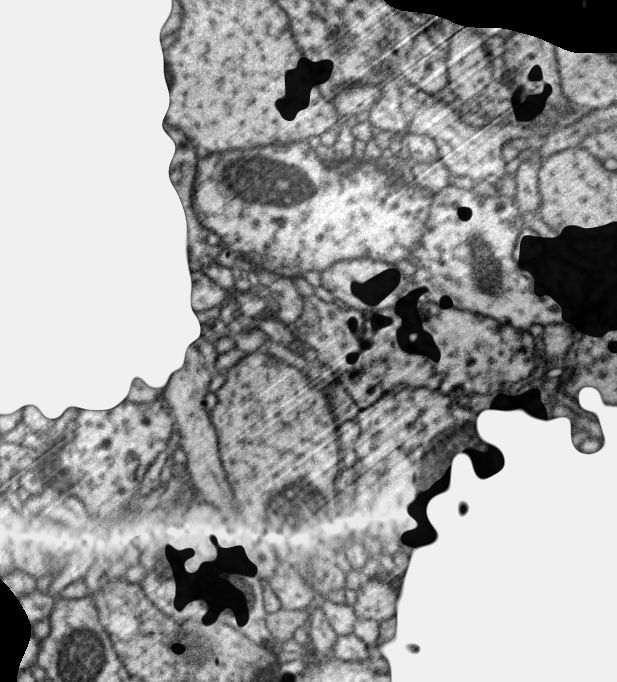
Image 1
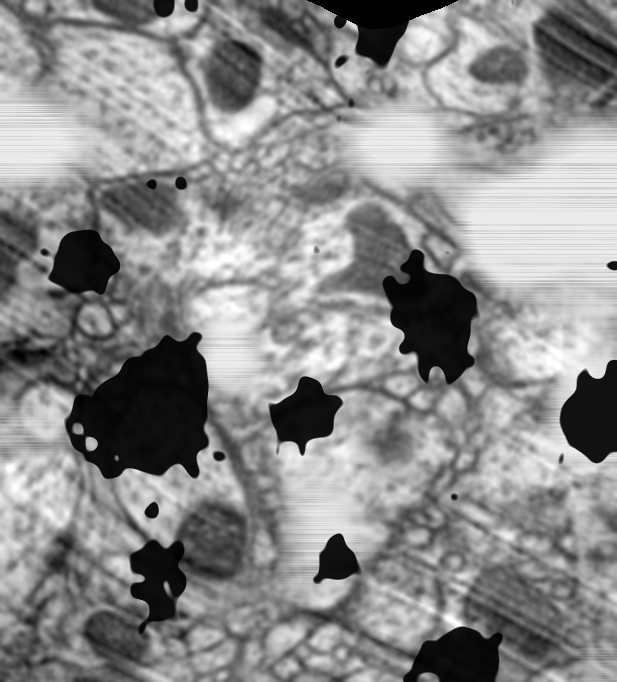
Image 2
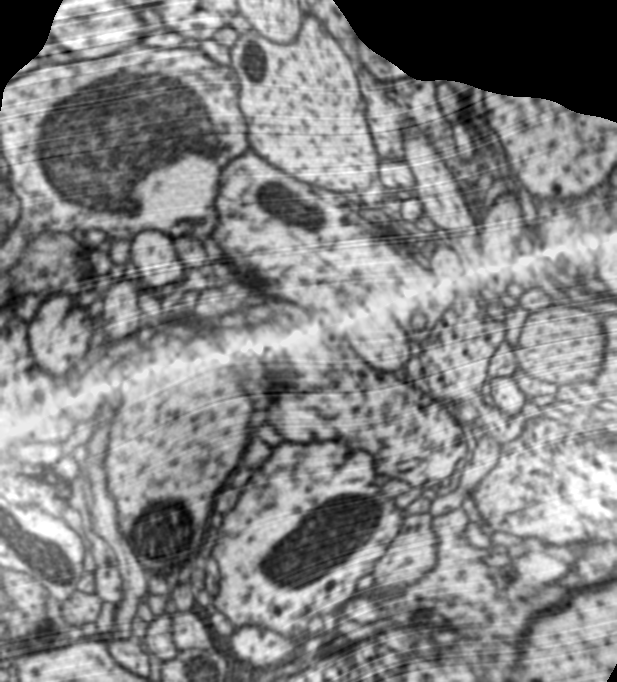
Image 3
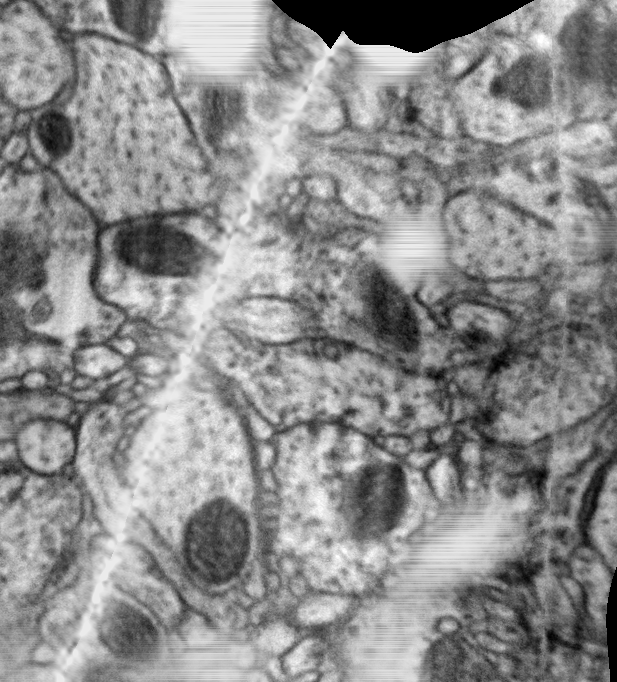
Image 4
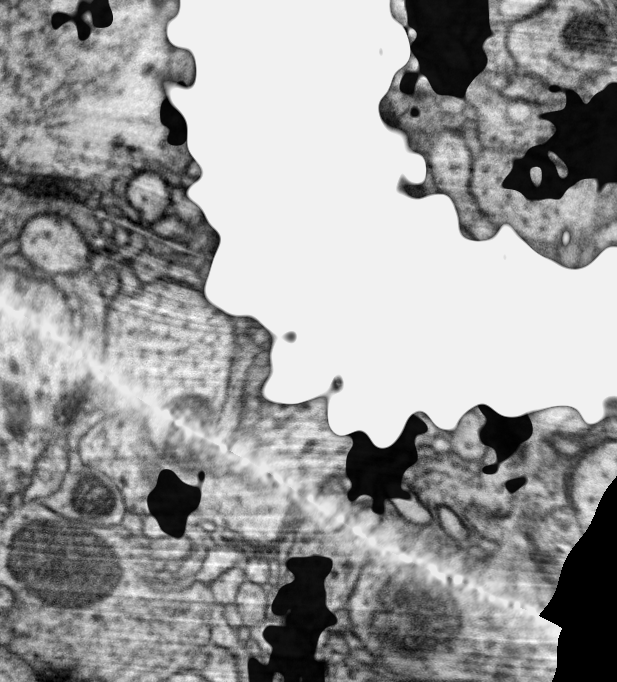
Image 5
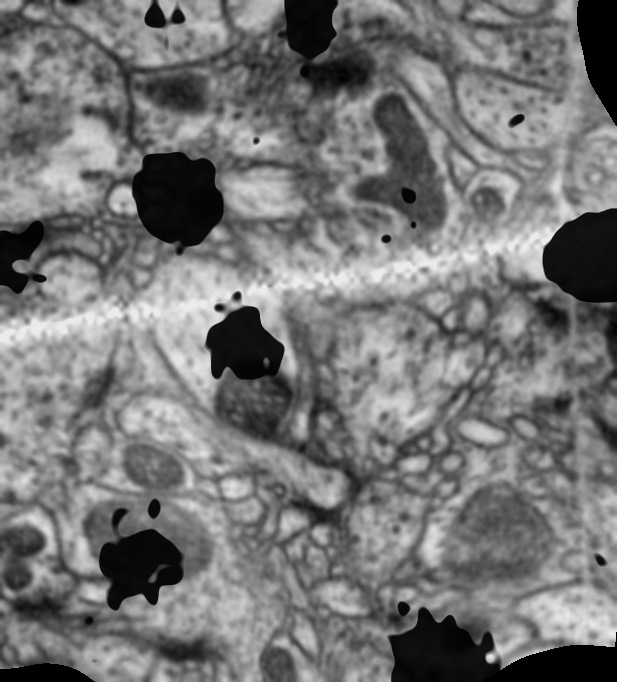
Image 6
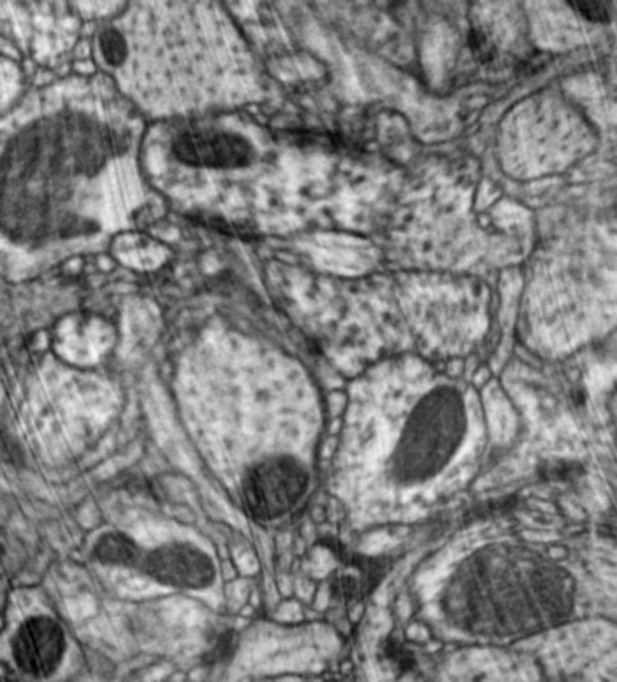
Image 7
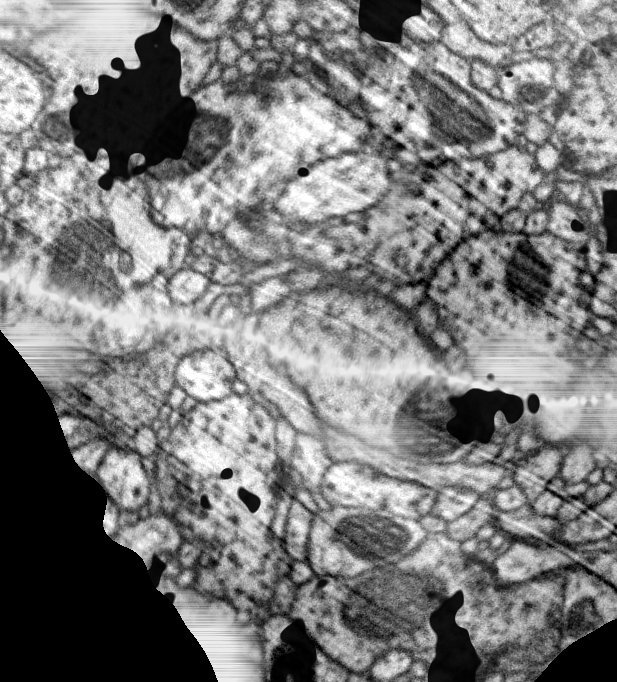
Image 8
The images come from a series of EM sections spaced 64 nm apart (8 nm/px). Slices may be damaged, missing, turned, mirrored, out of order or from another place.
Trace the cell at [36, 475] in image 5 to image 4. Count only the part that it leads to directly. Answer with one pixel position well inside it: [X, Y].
[59, 609]

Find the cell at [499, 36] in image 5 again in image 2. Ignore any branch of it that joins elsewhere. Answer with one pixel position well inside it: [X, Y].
[411, 94]

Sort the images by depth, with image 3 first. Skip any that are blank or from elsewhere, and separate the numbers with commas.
3, 7, 1, 4, 8, 2, 6, 5

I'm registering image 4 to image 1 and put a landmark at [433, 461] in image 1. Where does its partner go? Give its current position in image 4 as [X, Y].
[351, 493]

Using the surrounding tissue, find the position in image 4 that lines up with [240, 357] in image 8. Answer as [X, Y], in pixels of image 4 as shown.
[87, 442]

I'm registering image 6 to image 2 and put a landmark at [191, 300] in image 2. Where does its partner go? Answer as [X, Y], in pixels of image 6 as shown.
[232, 179]

